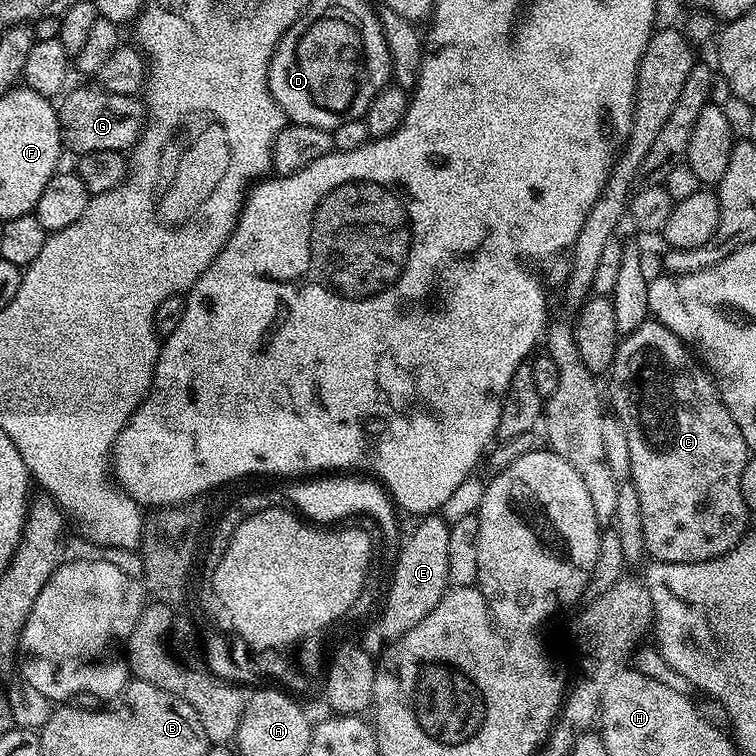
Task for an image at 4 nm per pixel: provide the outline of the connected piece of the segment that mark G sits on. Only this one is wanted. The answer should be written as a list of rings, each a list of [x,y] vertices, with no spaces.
[[[99,86],[76,88],[70,92],[58,104],[60,139],[67,151],[69,148],[73,154],[94,150],[124,152],[140,139],[146,123],[146,109],[137,97],[110,94]]]

